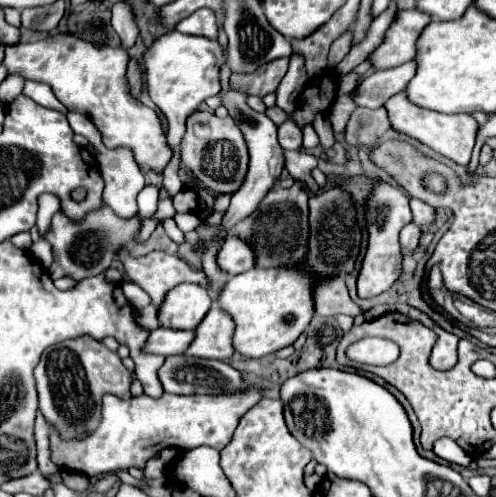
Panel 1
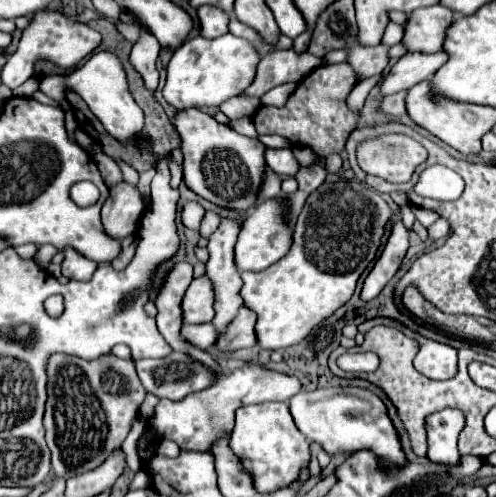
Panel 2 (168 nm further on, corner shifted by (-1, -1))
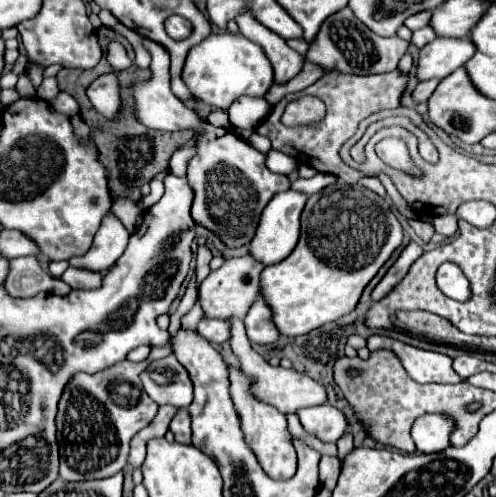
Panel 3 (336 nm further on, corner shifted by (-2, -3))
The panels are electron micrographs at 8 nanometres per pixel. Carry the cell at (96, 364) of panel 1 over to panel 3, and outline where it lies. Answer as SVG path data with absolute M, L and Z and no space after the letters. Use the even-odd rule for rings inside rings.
M194 272L177 311L170 315L169 340L165 346L153 348L145 362L135 364L123 360L111 368L105 368L95 376L91 374L73 376L71 384L67 384L57 414L57 436L59 436L59 452L61 452L59 476L63 480L97 480L97 478L113 476L115 472L123 470L129 458L129 440L139 430L143 430L159 410L159 404L155 404L147 396L147 392L143 392L143 386L139 384L139 372L151 360L173 354L173 334L179 329L182 316L195 304L196 298Z

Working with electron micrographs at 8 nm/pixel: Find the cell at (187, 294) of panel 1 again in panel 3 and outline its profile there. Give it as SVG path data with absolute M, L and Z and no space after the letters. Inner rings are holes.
M251 254L241 256L241 258L231 258L225 260L225 264L211 272L207 276L207 280L203 280L201 288L199 288L199 302L203 304L205 310L205 318L239 318L243 320L251 308L251 304L261 298L261 284L259 284L259 276L263 272L263 264L257 262Z

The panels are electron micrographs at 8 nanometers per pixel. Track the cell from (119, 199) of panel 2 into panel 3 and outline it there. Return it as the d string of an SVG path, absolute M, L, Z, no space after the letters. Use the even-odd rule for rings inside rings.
M109 212L103 218L103 224L95 234L93 246L87 250L87 254L71 258L69 264L91 272L107 272L125 252L127 242L129 242L129 232L123 230L123 224L119 224L119 220L115 220L115 214Z

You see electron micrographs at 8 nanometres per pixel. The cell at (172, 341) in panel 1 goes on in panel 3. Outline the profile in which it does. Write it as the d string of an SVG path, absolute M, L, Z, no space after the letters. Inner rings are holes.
M205 318L205 320L199 322L197 330L205 340L209 340L213 344L221 344L221 342L231 338L231 322L229 320L209 320L209 318Z

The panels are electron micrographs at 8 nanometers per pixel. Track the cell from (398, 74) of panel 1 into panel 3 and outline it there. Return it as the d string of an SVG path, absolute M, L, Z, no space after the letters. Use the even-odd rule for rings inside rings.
M435 38L419 52L419 80L445 78L463 66L475 54L475 44L469 38Z

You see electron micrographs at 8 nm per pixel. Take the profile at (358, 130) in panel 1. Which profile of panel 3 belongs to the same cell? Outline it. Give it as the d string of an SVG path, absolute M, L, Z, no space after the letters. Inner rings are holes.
M437 78L421 82L421 84L417 86L417 90L413 92L415 100L419 100L419 102L423 102L423 100L429 100L429 96L435 92L435 88L437 88L437 84L439 84L439 82L441 82L441 80L437 80Z

